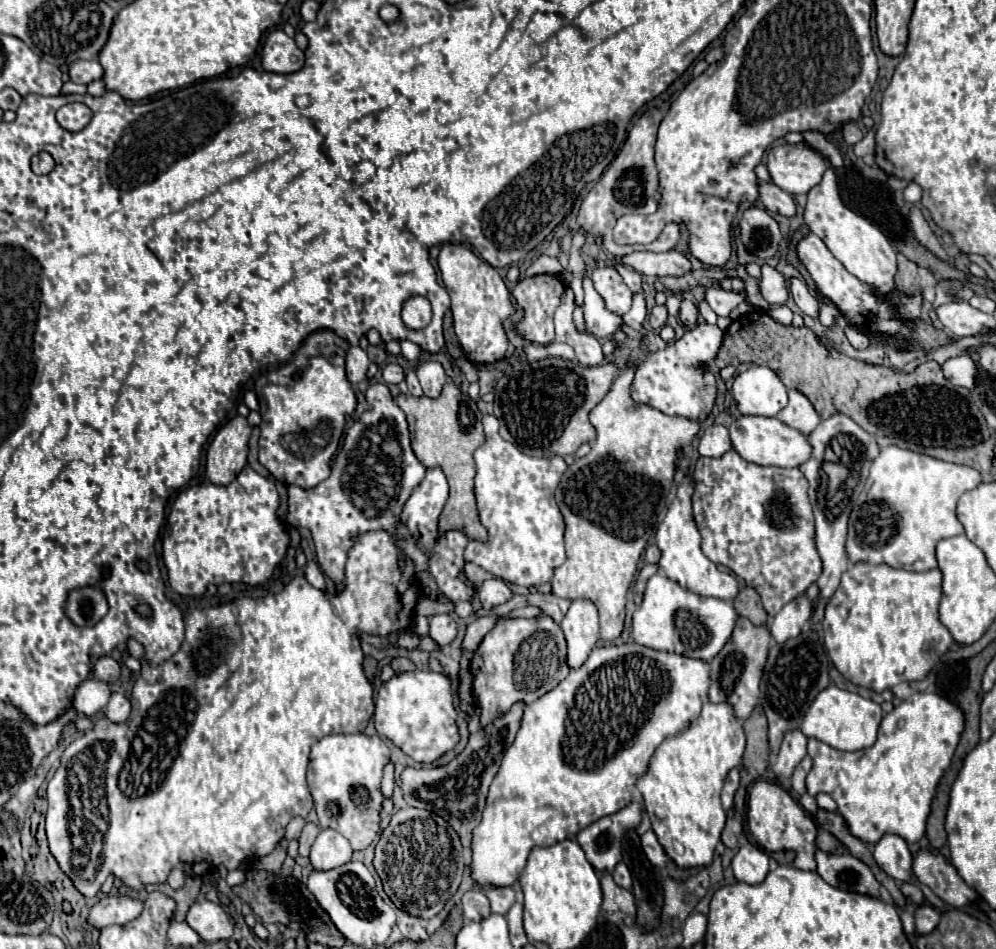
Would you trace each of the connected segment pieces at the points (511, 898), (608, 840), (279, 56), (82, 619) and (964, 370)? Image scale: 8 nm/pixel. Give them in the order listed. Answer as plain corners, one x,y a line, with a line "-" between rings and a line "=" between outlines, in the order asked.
487,887
485,895
491,901
491,913
507,915
509,907
515,903
515,893
511,887
=
631,801
625,809
607,815
577,835
577,843
587,855
587,861
601,873
613,873
615,865
623,857
623,837
627,831
633,831
641,823
643,803
=
281,29
267,33
261,49
261,65
271,73
293,73
303,67
305,55
=
93,587
75,589
67,599
65,611
75,625
91,627
107,613
107,599
99,589
=
961,355
961,357
953,357
947,363
943,363
943,373
945,373
945,379
951,381
953,385
971,389
975,383
977,369
969,355

